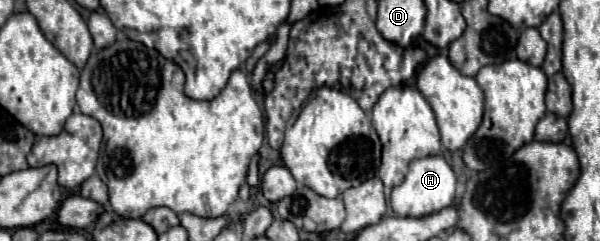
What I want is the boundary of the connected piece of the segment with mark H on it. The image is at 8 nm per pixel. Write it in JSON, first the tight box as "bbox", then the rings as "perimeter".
{"bbox":[390,156,456,218],"perimeter":[[[430,156],[430,158],[420,158],[410,164],[410,170],[406,174],[406,180],[396,186],[390,194],[390,206],[396,216],[404,218],[424,218],[430,214],[436,214],[454,202],[454,192],[456,192],[456,176],[448,162],[442,156]]]}

